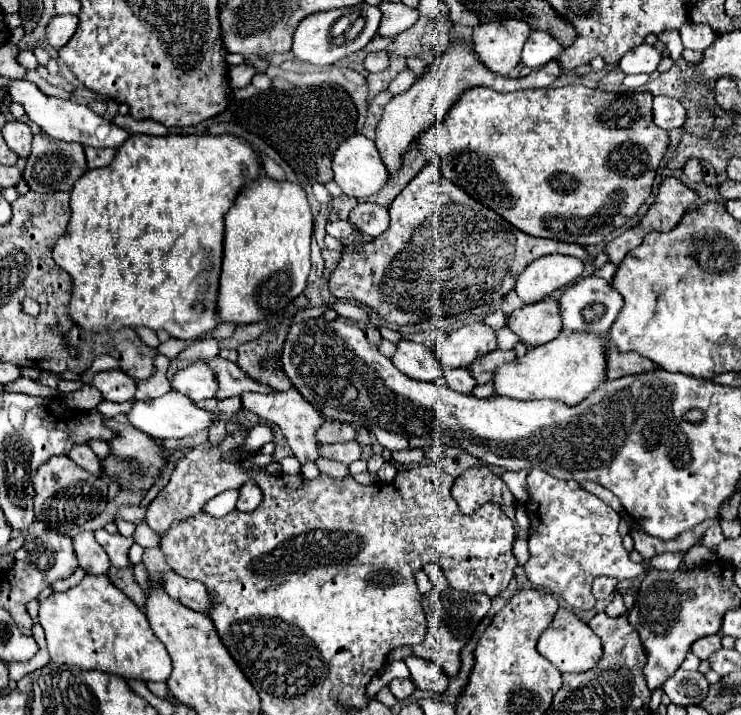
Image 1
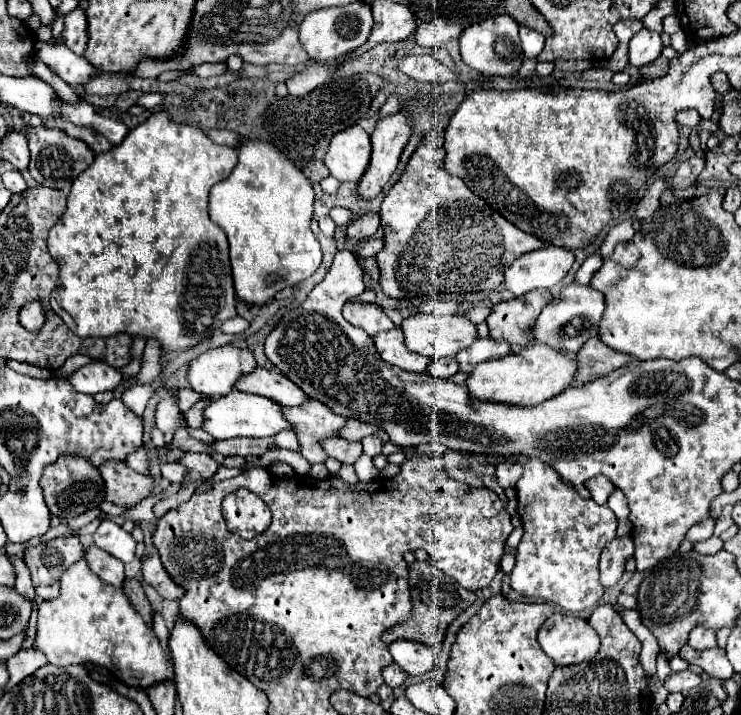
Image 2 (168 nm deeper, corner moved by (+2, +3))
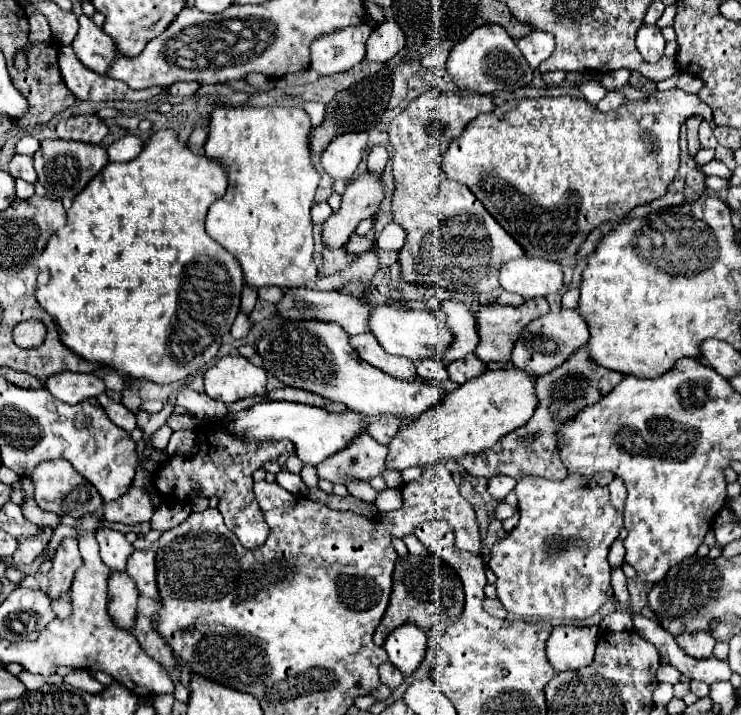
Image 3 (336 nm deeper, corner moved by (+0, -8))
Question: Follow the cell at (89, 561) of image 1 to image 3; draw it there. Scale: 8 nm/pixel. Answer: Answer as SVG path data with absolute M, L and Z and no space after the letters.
M112 572L108 580L108 614L126 632L132 632L136 624L136 600L138 592L132 578L126 572Z

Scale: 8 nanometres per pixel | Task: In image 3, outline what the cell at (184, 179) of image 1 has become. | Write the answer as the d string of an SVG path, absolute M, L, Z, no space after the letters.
M172 130L156 132L150 138L150 142L144 146L144 150L138 158L124 162L124 164L110 162L108 168L102 168L98 172L98 176L94 176L90 180L88 188L84 188L84 192L80 192L80 196L76 196L76 200L72 202L72 206L68 210L66 226L54 232L54 236L48 240L48 246L44 248L42 256L38 260L40 274L38 274L38 282L36 282L36 300L54 318L56 326L60 328L60 342L68 350L72 350L76 356L80 356L88 362L100 362L104 366L110 366L110 368L122 372L124 376L144 378L144 380L156 382L160 386L178 382L186 376L192 376L198 370L202 370L210 360L214 360L224 334L230 332L232 320L236 318L236 314L240 310L240 294L242 294L242 286L244 286L242 268L236 262L236 258L230 252L226 252L218 242L214 242L204 230L208 206L214 200L218 200L220 196L224 196L226 186L228 186L228 176L226 176L224 168L216 162L210 162L206 156L194 154L186 144L178 142L176 132L172 132Z

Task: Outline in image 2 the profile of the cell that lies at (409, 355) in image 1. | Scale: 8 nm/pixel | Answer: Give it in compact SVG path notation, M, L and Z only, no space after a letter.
M394 327L392 331L386 331L386 333L378 333L378 337L374 337L374 345L376 345L380 357L384 361L388 361L390 365L396 365L404 371L428 373L430 359L406 349L402 337L404 337L404 333L400 327Z

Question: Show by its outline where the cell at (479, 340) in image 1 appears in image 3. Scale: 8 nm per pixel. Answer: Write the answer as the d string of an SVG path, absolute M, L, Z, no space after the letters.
M376 304L370 306L368 328L388 354L406 356L410 360L422 360L422 356L434 356L434 352L442 354L448 342L452 342L452 334L446 324L440 322L430 310L402 310L388 304Z

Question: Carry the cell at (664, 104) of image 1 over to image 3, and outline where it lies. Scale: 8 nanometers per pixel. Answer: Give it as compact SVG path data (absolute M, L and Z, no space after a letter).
M702 122L702 124L700 124L700 144L702 144L704 148L716 148L716 146L718 146L718 142L716 142L716 138L714 138L712 128L710 128L708 122Z

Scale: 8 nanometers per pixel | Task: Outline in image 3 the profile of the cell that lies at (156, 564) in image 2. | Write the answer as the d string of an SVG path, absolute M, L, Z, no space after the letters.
M134 550L126 562L126 574L134 580L138 592L142 596L158 600L154 550Z

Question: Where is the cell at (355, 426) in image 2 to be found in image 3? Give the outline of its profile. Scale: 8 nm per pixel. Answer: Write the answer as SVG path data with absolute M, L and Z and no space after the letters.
M386 416L386 418L374 420L368 424L368 434L372 438L376 438L376 442L386 446L392 440L392 436L398 432L402 422L404 422L404 418L396 418L396 416Z

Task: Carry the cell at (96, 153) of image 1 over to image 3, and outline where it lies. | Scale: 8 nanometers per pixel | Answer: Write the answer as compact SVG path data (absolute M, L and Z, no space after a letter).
M80 114L72 116L66 122L60 120L56 126L58 138L64 140L80 140L90 144L100 144L108 134L108 126L96 114Z

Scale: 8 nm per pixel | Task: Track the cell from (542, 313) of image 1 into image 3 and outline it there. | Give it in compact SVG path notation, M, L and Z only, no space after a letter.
M530 298L522 306L508 306L508 304L496 304L496 302L478 306L478 310L474 312L474 318L476 318L476 330L478 330L480 340L478 340L474 354L484 362L508 362L512 344L516 342L520 328L524 328L524 324L548 314L548 310L550 308L548 308L546 298Z

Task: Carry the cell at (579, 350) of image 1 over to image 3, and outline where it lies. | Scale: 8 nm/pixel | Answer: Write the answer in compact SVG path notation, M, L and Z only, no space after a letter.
M510 368L480 374L476 380L468 380L454 392L448 392L440 400L440 404L426 410L424 416L418 416L416 420L404 424L388 444L390 452L386 458L386 468L404 470L410 466L432 466L442 460L458 460L464 456L482 454L484 450L492 448L500 440L500 436L524 426L532 418L534 408L536 408L536 394L532 392L532 376L528 376L526 372L516 372L516 368Z

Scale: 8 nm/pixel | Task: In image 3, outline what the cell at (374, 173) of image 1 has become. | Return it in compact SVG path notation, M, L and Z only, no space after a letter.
M348 132L336 136L320 154L324 170L332 178L348 180L358 168L368 142L368 132Z

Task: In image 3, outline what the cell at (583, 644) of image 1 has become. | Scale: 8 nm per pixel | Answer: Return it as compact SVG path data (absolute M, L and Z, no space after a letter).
M554 626L546 642L546 654L554 670L566 672L592 664L598 634L600 626Z

